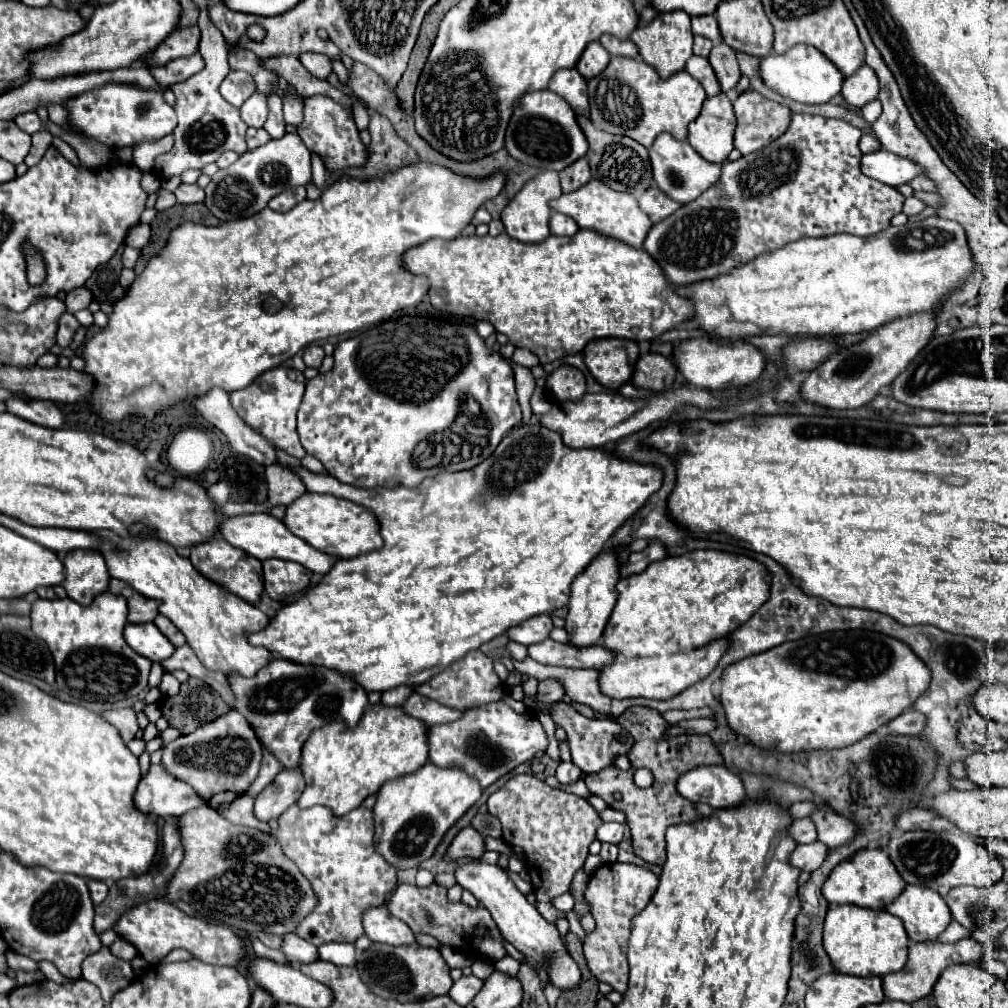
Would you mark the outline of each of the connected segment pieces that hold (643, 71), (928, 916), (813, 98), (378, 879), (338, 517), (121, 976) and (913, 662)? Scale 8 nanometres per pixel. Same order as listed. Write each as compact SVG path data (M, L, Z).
M613 57L607 69L589 81L589 97L591 121L595 125L601 125L607 133L627 135L649 147L655 137L665 131L683 141L687 137L687 125L699 115L707 95L699 81L691 79L685 71L679 71L669 79L661 79L651 65L639 59Z
M907 885L905 891L887 905L887 911L899 917L911 941L931 941L939 937L951 921L945 899L929 889Z
M795 45L783 55L767 55L761 63L761 77L773 91L799 103L829 103L841 93L845 75L813 45Z
M291 805L281 817L279 817L279 829L277 839L281 843L281 849L285 857L289 857L299 871L311 881L311 887L315 889L315 897L319 905L303 919L303 925L295 931L301 939L323 945L323 943L355 943L363 935L361 917L367 909L379 907L387 901L387 895L397 885L397 869L391 867L373 847L373 823L371 823L371 811L365 807L357 807L355 811L335 817L327 807L311 807L311 809L299 809L297 805Z
M303 493L291 505L287 505L287 515L283 517L283 523L299 539L337 559L353 559L383 547L375 515L353 501L337 499L333 495Z
M101 947L97 953L89 955L83 961L81 969L83 969L81 977L99 987L105 1005L111 1001L113 993L121 991L135 979L131 961L117 959L115 955L111 955L109 947Z
M833 631L833 633L821 633L821 635L807 635L803 639L797 641L789 641L789 643L781 643L769 651L745 657L737 663L731 663L725 671L723 671L723 689L719 695L719 701L725 709L725 719L727 725L733 729L735 735L745 737L751 745L759 747L759 749L775 749L779 753L797 753L797 751L813 751L813 749L839 749L839 747L847 747L853 745L855 741L875 733L879 727L887 725L891 719L895 719L897 715L901 715L905 709L909 709L915 699L923 693L923 689L929 687L931 681L931 673L927 669L927 665L911 651L907 649L905 643L881 635L881 633L871 633L871 631Z

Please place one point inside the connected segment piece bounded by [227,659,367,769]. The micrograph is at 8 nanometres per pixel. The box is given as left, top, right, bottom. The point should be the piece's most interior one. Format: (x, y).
(284, 702)

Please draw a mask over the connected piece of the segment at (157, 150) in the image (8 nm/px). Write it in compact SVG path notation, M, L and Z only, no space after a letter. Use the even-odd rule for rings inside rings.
M165 135L161 141L155 141L155 143L141 143L133 149L133 163L141 171L149 171L153 165L153 159L161 153L171 151L171 147L173 147L173 135Z

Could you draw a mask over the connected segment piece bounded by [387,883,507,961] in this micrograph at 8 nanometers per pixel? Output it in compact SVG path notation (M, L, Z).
M401 883L395 891L393 897L387 903L387 909L391 911L393 917L405 921L413 933L427 933L435 937L439 943L455 947L459 951L475 951L477 955L489 959L489 961L499 961L507 955L505 951L505 939L499 933L495 921L491 919L489 911L485 907L469 907L465 903L451 903L447 899L447 889L431 883L429 887L417 887L409 883Z

